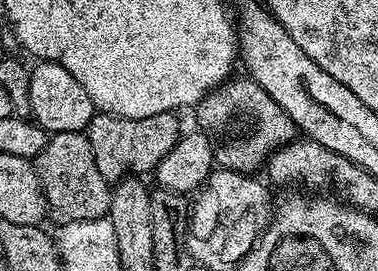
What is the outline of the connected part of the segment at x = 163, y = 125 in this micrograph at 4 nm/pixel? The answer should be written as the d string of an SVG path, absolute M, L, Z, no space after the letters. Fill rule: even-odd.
M173 112L158 113L154 117L127 119L117 115L97 113L89 121L86 134L90 141L90 149L94 149L94 161L102 177L106 177L109 185L115 185L121 179L144 177L155 172L162 159L174 149L179 141L182 128Z

